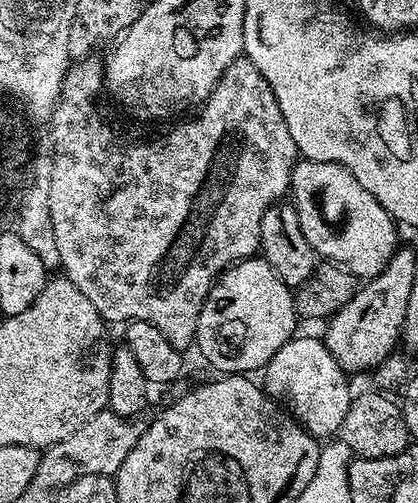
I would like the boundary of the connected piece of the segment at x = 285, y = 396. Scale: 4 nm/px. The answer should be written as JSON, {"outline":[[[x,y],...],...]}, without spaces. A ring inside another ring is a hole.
{"outline":[[[291,337],[266,364],[264,388],[287,413],[303,425],[313,437],[330,439],[341,430],[344,415],[352,400],[348,374],[336,363],[325,340],[314,337]]]}

